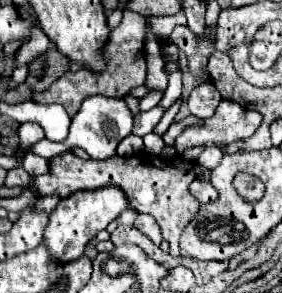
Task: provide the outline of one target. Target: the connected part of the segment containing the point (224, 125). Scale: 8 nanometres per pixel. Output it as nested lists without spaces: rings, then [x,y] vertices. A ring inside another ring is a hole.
[[[221,100],[213,118],[207,118],[203,126],[189,126],[185,128],[177,140],[175,148],[181,154],[193,146],[223,146],[237,140],[245,140],[253,136],[253,132],[261,126],[263,116],[255,110],[247,110],[235,100]]]

